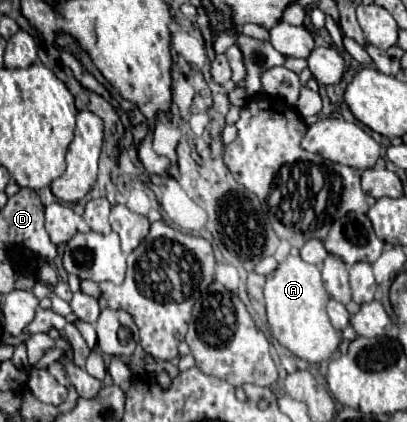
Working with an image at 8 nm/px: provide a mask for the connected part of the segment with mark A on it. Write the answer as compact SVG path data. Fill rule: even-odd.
M288 256L272 274L266 276L264 284L270 334L294 356L312 364L328 360L340 344L340 334L326 314L326 302L330 296L322 284L320 273L322 277L322 266L308 264L300 256Z

